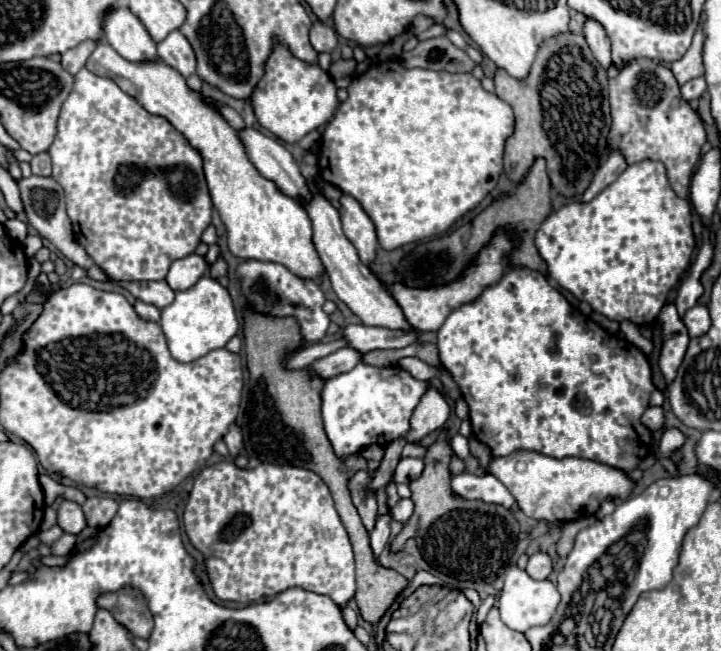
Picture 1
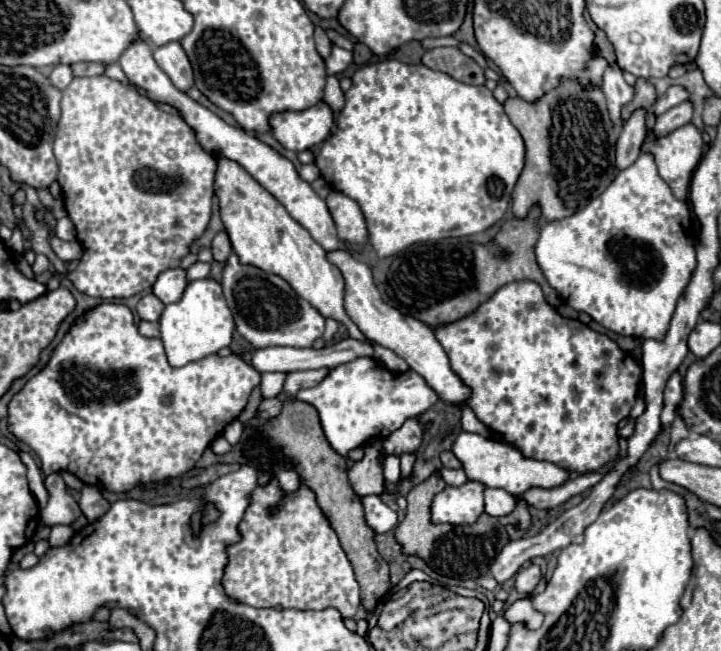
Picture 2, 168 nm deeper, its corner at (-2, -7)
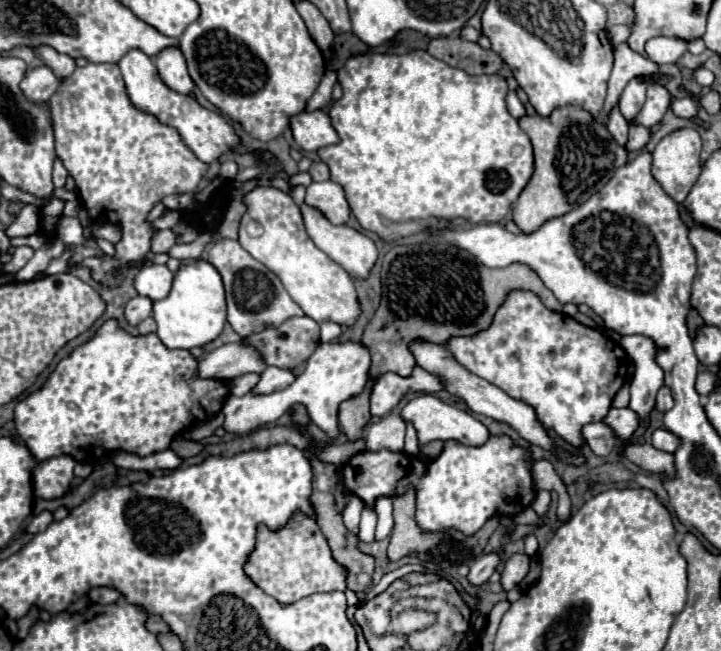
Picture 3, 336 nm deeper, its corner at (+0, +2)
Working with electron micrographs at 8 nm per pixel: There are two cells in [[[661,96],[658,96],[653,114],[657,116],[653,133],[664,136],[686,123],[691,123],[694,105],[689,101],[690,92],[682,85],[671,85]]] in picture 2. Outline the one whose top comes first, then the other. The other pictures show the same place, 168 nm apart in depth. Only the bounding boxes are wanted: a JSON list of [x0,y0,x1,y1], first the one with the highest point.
[[653,85,690,116],[653,100,694,136]]

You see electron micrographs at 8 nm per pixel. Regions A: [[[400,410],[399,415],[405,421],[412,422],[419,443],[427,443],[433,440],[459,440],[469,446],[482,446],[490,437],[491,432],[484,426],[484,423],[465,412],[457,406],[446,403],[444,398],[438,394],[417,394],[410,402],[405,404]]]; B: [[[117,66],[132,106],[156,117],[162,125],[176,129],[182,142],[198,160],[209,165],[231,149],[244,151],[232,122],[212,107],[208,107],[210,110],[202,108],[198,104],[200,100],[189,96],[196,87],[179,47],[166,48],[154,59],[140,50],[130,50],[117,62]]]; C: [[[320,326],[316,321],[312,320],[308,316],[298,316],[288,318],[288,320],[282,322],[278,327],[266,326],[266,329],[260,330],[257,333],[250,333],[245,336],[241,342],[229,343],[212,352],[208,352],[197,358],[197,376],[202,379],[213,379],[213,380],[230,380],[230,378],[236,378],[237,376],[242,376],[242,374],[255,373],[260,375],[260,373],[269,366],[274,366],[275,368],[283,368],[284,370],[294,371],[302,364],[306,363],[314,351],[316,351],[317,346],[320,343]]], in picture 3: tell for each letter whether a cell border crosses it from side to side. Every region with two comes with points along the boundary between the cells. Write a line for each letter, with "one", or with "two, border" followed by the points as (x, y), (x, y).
A: one
B: two, border (153, 59), (152, 61), (157, 69), (158, 76), (170, 88), (188, 95)
C: two, border (240, 342), (250, 345), (259, 354), (266, 367)

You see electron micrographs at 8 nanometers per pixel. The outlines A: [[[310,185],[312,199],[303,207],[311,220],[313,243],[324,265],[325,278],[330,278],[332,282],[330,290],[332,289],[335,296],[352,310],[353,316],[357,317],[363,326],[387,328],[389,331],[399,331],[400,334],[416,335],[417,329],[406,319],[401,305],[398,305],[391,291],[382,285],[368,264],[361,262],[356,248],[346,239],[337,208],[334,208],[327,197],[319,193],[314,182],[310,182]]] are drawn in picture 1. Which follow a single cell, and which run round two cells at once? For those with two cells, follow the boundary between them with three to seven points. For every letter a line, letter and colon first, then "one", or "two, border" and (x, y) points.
A: one

